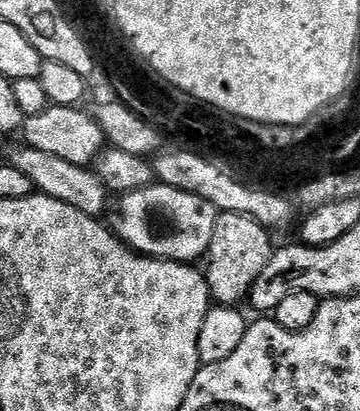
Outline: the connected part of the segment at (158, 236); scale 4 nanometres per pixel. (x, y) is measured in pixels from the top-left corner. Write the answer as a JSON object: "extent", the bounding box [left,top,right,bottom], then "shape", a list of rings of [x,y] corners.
{"extent":[111,184,219,264],"shape":[[[154,184],[142,190],[130,190],[120,195],[118,202],[121,203],[111,221],[111,229],[129,249],[146,258],[190,264],[208,255],[219,211],[207,200],[179,188]]]}

